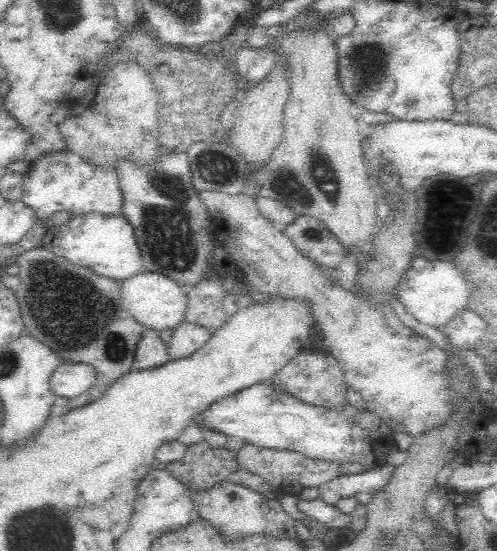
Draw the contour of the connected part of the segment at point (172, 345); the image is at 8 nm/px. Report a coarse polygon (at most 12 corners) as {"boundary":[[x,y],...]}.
{"boundary":[[182,321],[169,340],[172,360],[200,349],[211,332]]}

